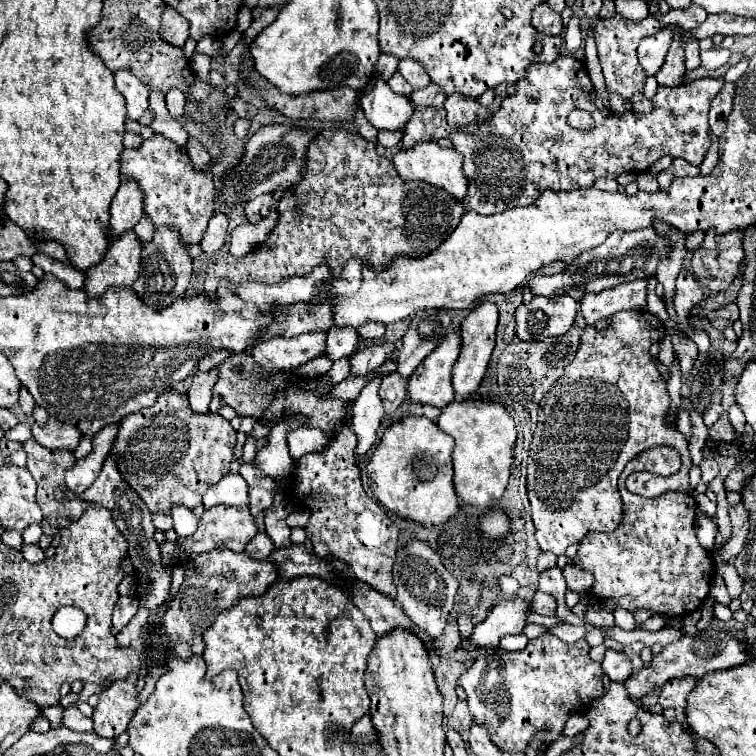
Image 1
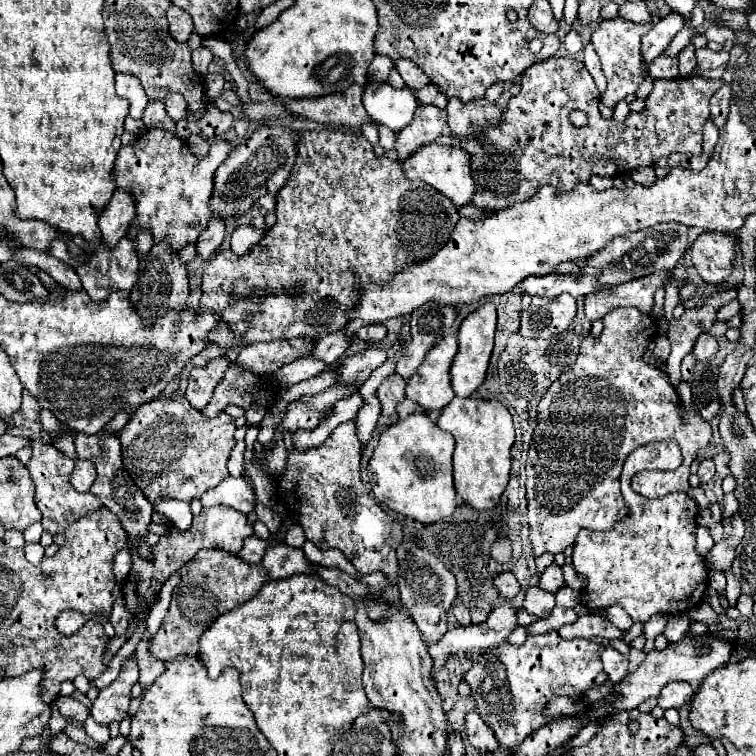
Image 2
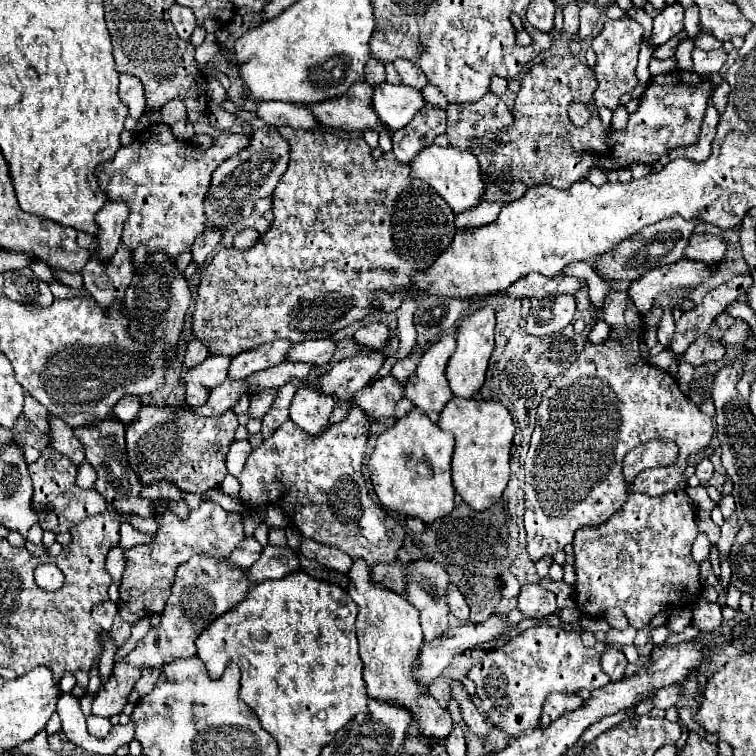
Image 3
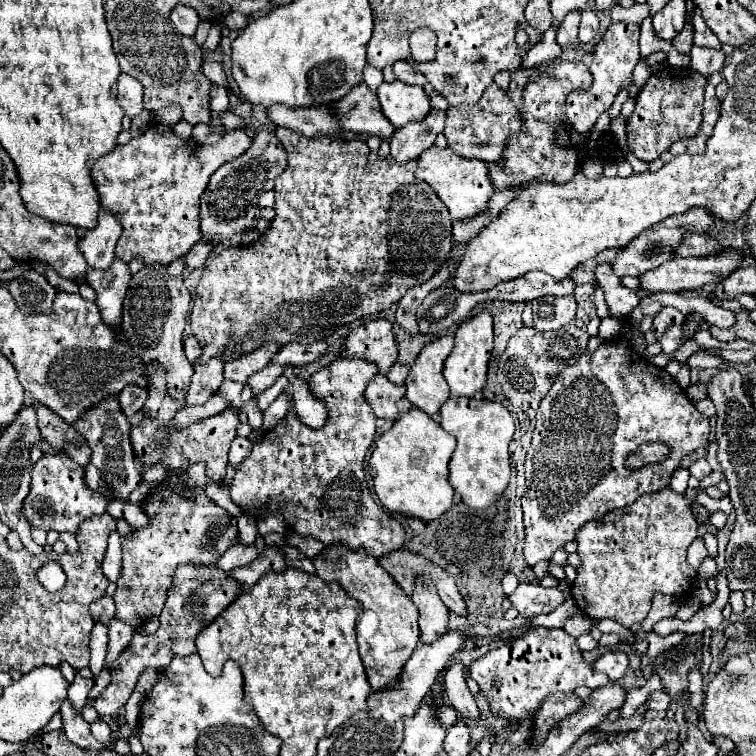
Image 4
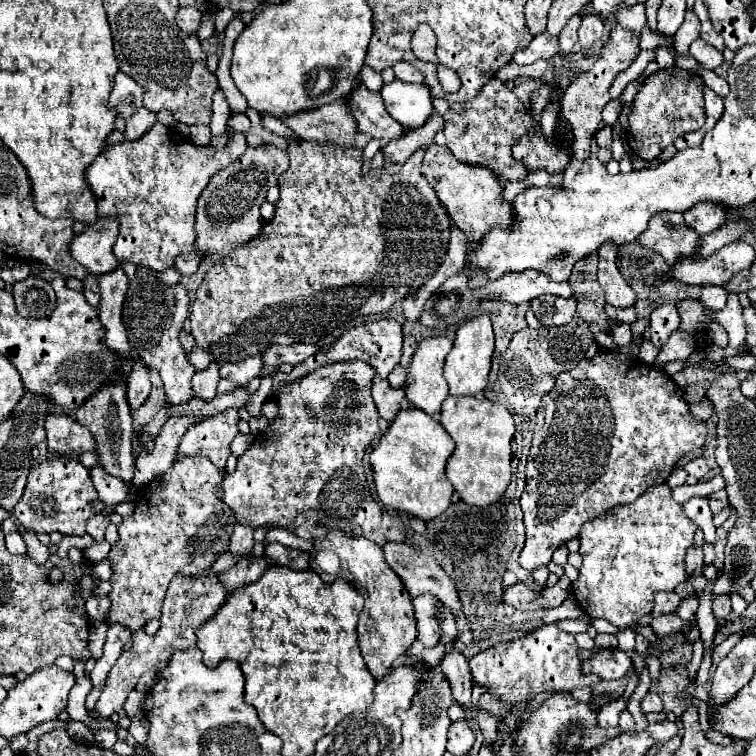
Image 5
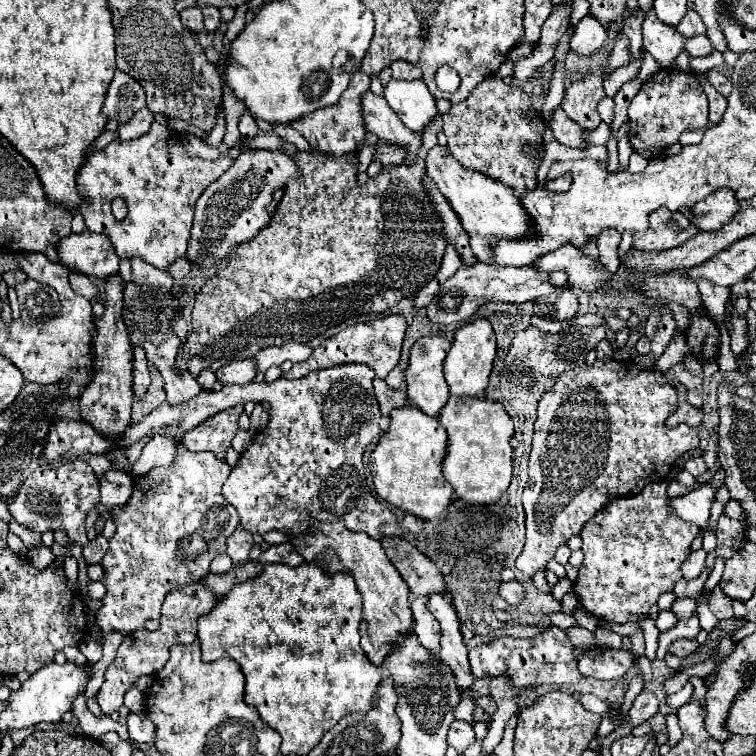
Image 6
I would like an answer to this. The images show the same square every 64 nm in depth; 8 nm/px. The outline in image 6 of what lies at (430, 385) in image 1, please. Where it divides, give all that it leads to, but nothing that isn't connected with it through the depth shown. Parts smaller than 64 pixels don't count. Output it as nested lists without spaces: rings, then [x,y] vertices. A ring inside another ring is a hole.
[[[426,336],[426,338],[420,338],[410,352],[410,364],[406,370],[408,400],[416,408],[420,408],[424,414],[434,416],[434,418],[438,416],[438,412],[442,410],[442,406],[446,404],[446,400],[450,396],[448,384],[442,374],[442,364],[444,364],[444,358],[446,358],[450,346],[452,346],[452,340],[448,336]]]

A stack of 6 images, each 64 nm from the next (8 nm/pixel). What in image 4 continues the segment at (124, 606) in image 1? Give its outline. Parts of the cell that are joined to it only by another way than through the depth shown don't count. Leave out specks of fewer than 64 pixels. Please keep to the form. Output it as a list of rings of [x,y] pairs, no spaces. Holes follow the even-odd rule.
[[[112,620],[110,626],[108,626],[108,634],[110,634],[110,642],[108,642],[108,654],[106,654],[106,662],[112,664],[122,652],[124,648],[130,644],[132,636],[134,636],[134,630],[124,624],[122,620]]]

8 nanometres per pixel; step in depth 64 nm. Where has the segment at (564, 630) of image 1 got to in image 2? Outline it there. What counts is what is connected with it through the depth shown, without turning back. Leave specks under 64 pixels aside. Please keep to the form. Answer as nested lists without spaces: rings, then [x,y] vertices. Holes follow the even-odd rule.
[[[686,612],[684,614],[672,614],[672,616],[668,616],[668,624],[666,624],[662,634],[668,642],[678,642],[688,632],[688,628],[690,628],[690,618]],[[584,614],[580,616],[574,624],[568,626],[560,626],[558,634],[564,640],[574,640],[574,638],[606,638],[606,640],[622,640],[624,632],[620,628],[616,628],[610,620],[596,616],[596,614]]]

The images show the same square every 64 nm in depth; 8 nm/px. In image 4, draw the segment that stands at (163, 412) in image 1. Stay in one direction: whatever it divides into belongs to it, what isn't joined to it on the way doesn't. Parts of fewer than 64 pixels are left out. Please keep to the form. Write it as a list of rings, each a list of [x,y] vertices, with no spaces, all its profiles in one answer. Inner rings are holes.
[[[226,410],[218,416],[212,416],[208,420],[200,420],[196,424],[190,424],[188,428],[172,432],[168,428],[168,422],[158,422],[150,416],[144,416],[142,422],[132,424],[130,442],[134,450],[134,458],[140,462],[140,466],[166,466],[168,474],[184,476],[184,470],[192,462],[204,462],[208,472],[208,482],[222,482],[226,476],[226,464],[228,464],[228,448],[236,436],[238,426],[238,414],[234,410]]]

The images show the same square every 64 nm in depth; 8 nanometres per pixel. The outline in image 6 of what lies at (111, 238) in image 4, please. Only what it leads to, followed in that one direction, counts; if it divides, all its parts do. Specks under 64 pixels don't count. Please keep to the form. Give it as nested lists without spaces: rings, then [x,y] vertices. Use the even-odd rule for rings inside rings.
[[[82,232],[70,234],[68,238],[60,240],[58,254],[68,266],[76,266],[86,276],[108,278],[110,274],[118,272],[120,258],[116,256],[108,236],[96,232]]]

